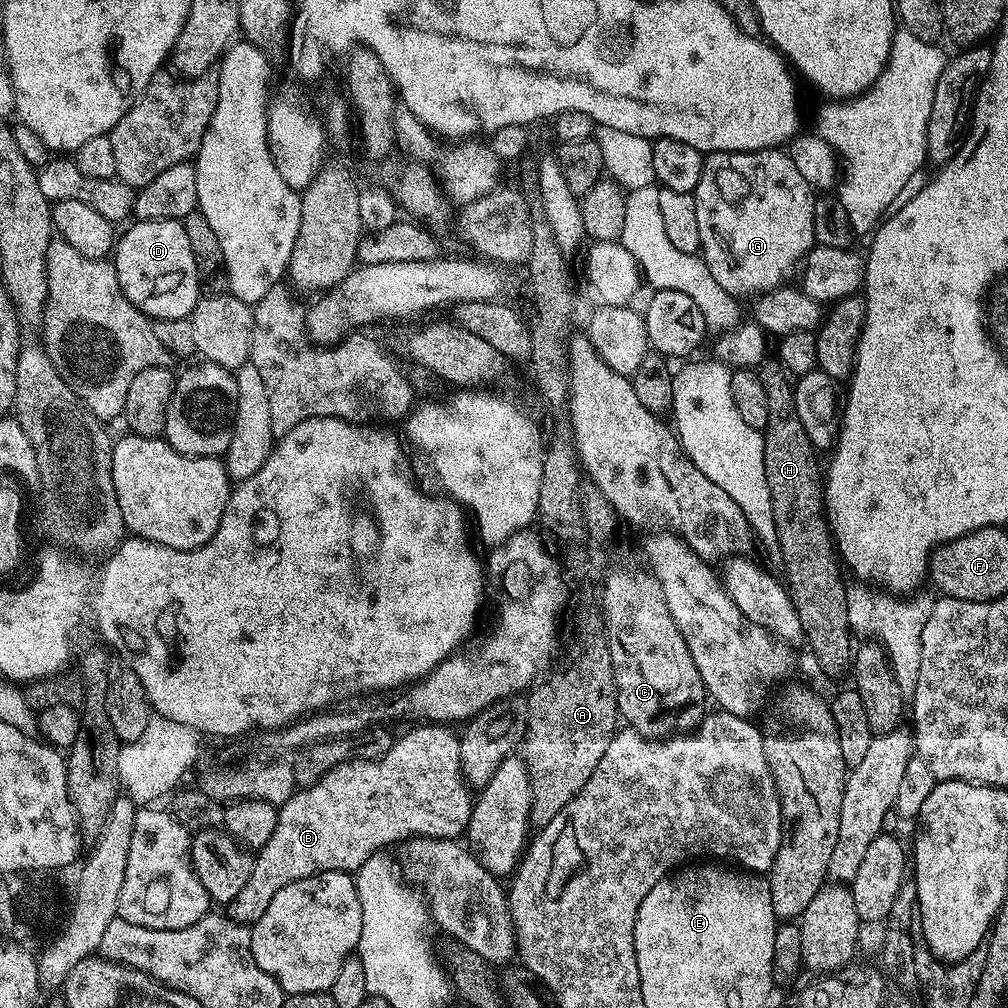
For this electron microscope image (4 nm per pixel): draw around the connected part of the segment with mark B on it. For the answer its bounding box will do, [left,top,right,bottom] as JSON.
[226,722,474,926]

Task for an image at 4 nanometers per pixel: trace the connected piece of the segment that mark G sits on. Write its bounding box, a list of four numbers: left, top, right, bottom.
[694,148,816,294]

